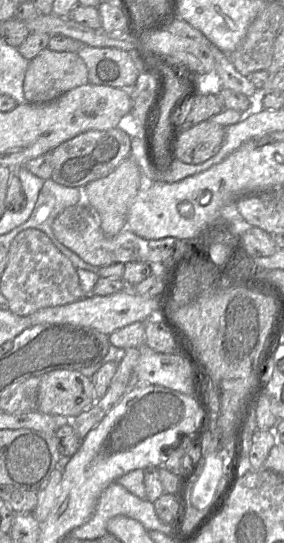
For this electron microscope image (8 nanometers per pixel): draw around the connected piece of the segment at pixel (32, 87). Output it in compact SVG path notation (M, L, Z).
M46 48L29 62L23 91L28 103L40 104L87 83L88 70L78 53Z

